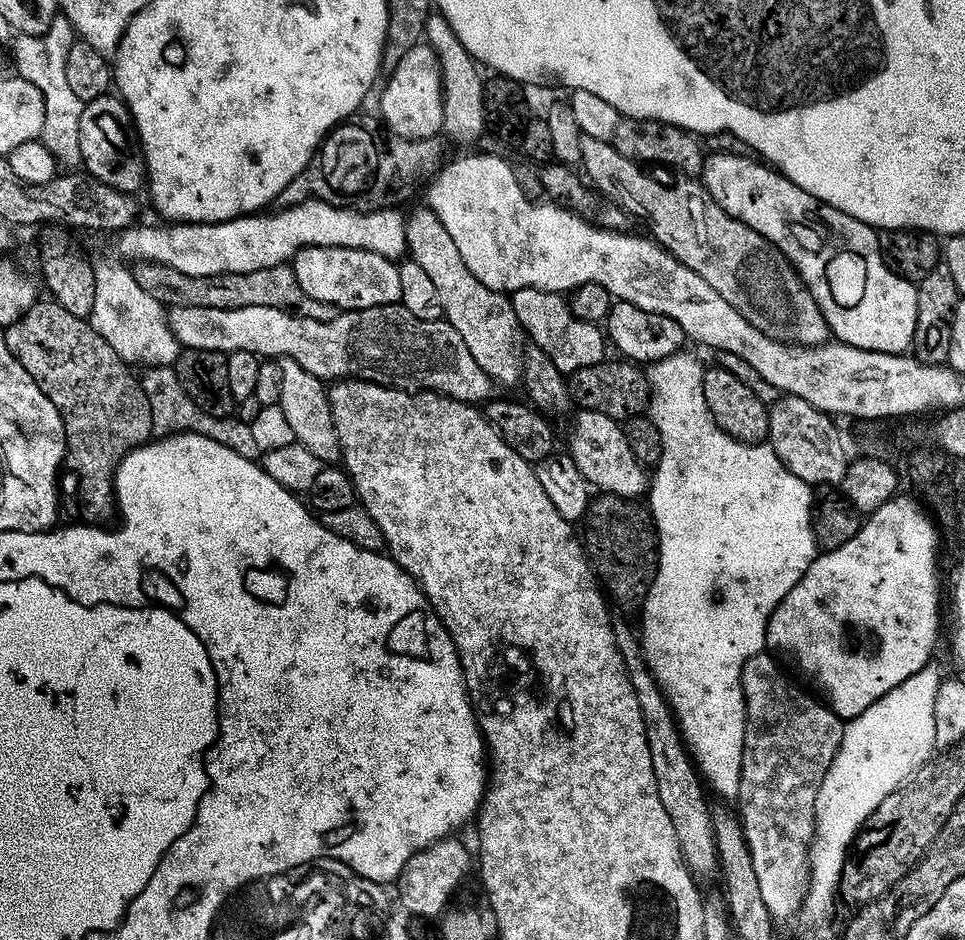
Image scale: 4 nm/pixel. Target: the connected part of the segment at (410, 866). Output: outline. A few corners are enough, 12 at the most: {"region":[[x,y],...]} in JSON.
{"region":[[457,838],[415,852],[400,872],[400,904],[439,917],[473,871]]}

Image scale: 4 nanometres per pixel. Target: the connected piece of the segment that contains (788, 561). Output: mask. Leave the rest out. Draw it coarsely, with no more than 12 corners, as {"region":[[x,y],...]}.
{"region":[[647,369],[644,660],[717,797],[742,666],[818,555],[813,489]]}

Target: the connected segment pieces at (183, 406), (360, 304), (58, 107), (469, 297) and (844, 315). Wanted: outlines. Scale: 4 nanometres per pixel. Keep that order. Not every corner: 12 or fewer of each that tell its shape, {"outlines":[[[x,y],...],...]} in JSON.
{"outlines":[[[175,367],[140,376],[157,435],[194,432],[257,461],[251,423],[216,416],[182,388]],[[301,248],[298,286],[337,310],[399,304],[400,270],[370,250]],[[58,14],[38,36],[18,34],[19,79],[46,106],[41,140],[59,161],[79,161],[85,103],[66,60],[75,28]],[[431,208],[409,211],[407,255],[443,319],[497,385],[521,379],[511,299],[470,274]],[[716,152],[702,183],[796,267],[839,343],[907,353],[916,284],[877,229]]]}

